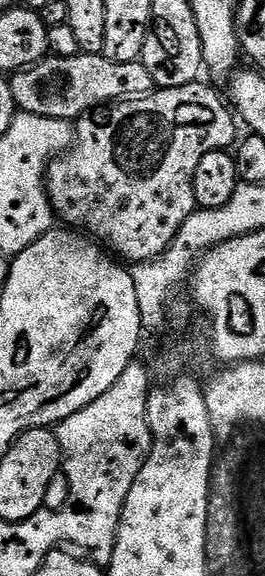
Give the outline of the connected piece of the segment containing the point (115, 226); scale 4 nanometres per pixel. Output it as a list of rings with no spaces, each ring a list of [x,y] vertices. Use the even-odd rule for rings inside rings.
[[[196,81],[180,87],[156,89],[149,95],[112,101],[96,107],[94,111],[86,111],[84,115],[80,115],[78,119],[74,120],[75,141],[71,148],[47,164],[45,182],[51,207],[62,222],[63,219],[67,222],[64,224],[68,228],[82,229],[92,240],[98,241],[104,248],[114,252],[120,260],[128,261],[127,259],[131,259],[132,264],[148,263],[150,259],[163,255],[165,249],[169,249],[173,237],[177,237],[177,233],[185,225],[185,221],[197,210],[195,194],[193,193],[193,173],[197,173],[197,164],[201,162],[201,157],[205,157],[205,153],[222,151],[230,148],[236,142],[235,123],[237,124],[236,116],[233,114],[232,108],[225,102],[224,96],[222,99],[213,88],[206,87],[203,81]]]

